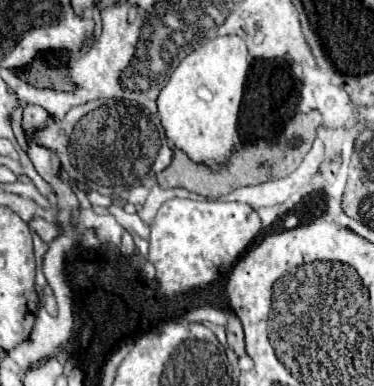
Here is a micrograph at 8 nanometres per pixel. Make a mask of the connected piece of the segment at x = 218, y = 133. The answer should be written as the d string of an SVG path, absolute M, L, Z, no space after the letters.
M217 36L213 40L207 40L205 44L199 44L197 48L187 54L177 68L173 70L169 82L161 88L157 98L159 108L159 120L161 126L171 140L175 148L181 148L191 160L203 162L203 164L221 164L229 158L235 142L237 142L237 114L243 98L243 88L247 80L249 70L249 52L239 36Z

